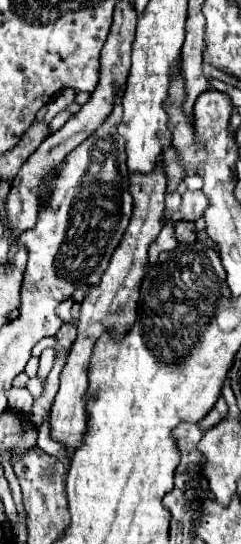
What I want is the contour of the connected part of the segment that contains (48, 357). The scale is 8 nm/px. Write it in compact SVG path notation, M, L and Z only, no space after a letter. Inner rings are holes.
M44 349L42 355L40 355L40 369L38 369L40 379L48 377L50 369L52 369L52 363L54 363L54 349Z

